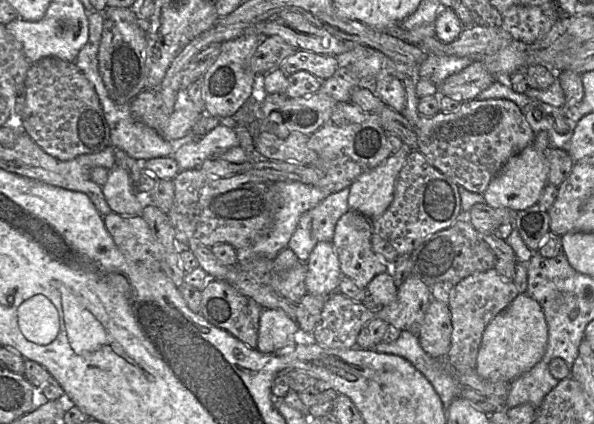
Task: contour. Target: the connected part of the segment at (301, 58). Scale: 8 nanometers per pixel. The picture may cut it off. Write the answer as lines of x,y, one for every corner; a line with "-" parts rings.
296,50
279,67
286,75
298,71
307,71
320,80
331,77
339,68
338,60
333,55
318,54
307,50

